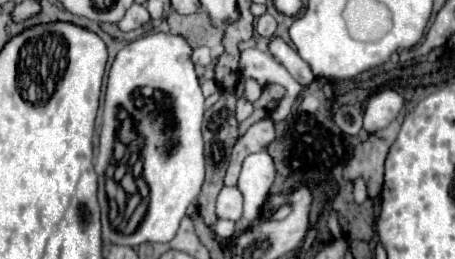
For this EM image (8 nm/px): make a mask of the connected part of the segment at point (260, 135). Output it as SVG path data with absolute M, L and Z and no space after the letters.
M270 118L258 120L256 124L252 124L244 136L238 138L232 156L230 156L230 166L226 172L226 186L234 186L238 182L238 174L242 168L242 162L248 154L252 152L260 152L264 150L270 142L274 140L274 122Z

